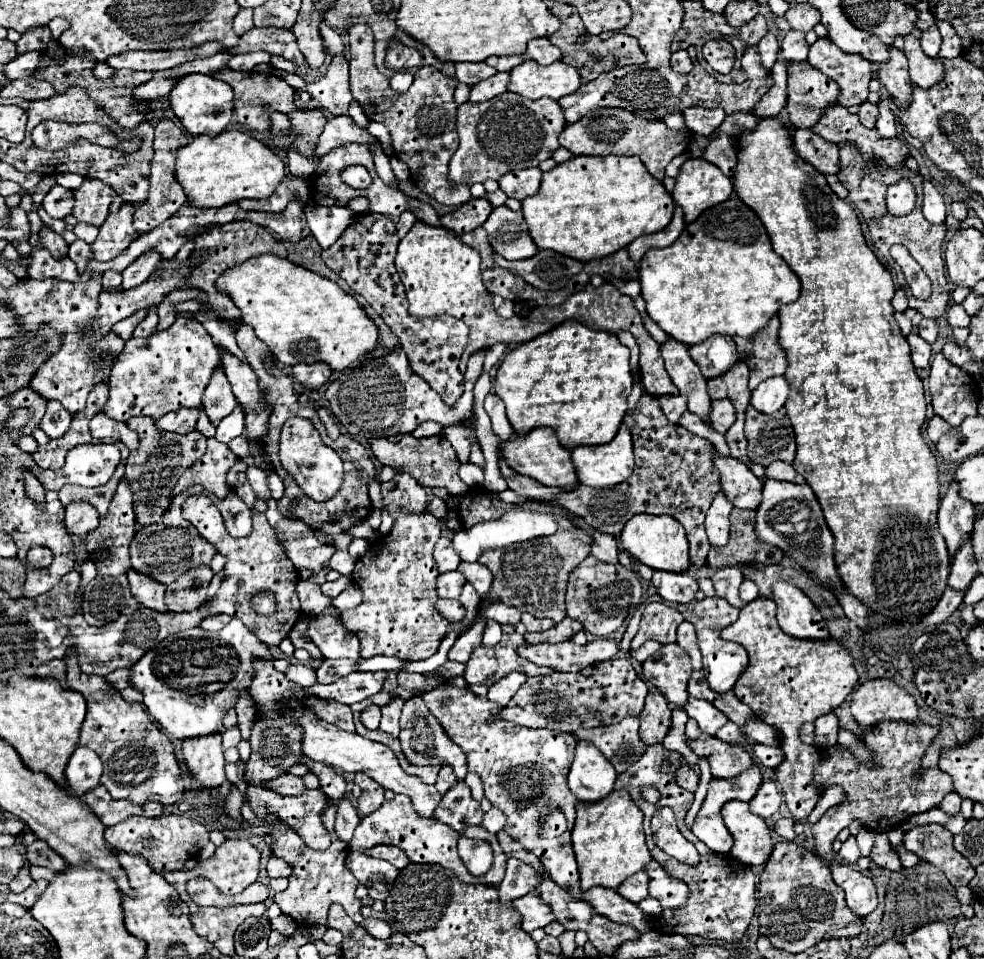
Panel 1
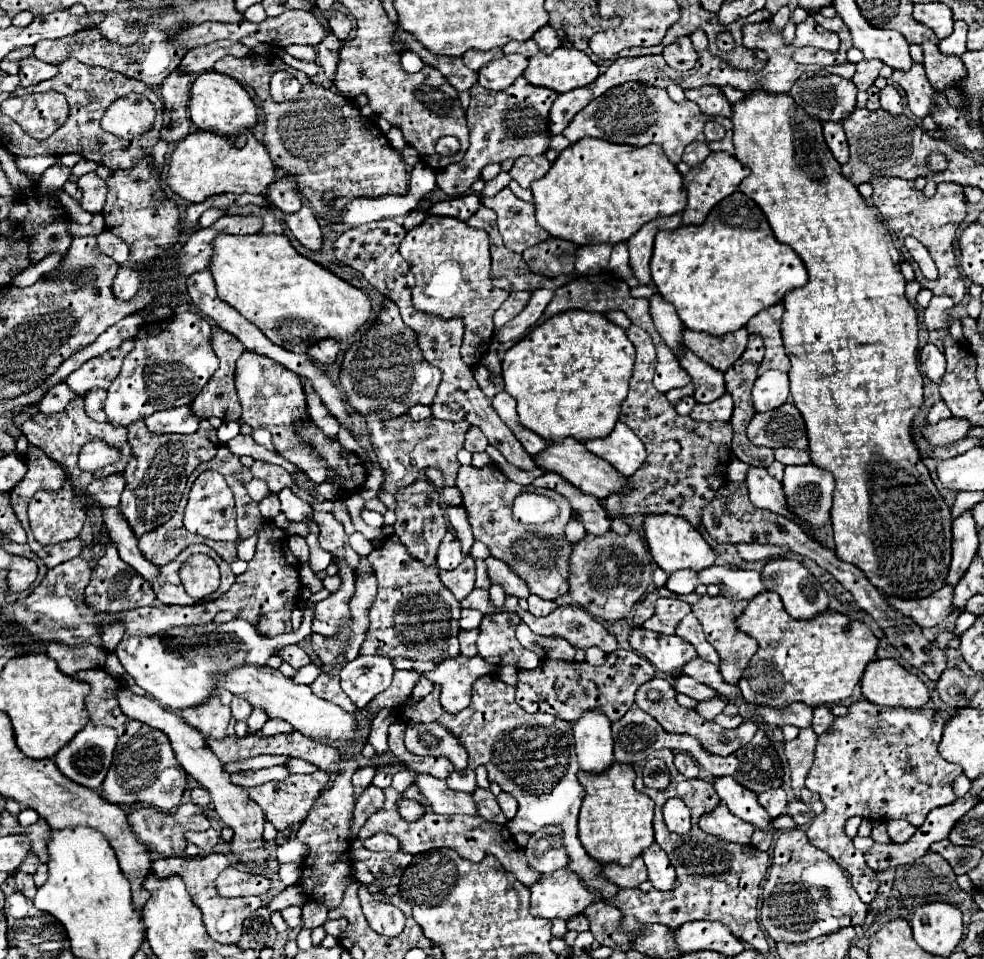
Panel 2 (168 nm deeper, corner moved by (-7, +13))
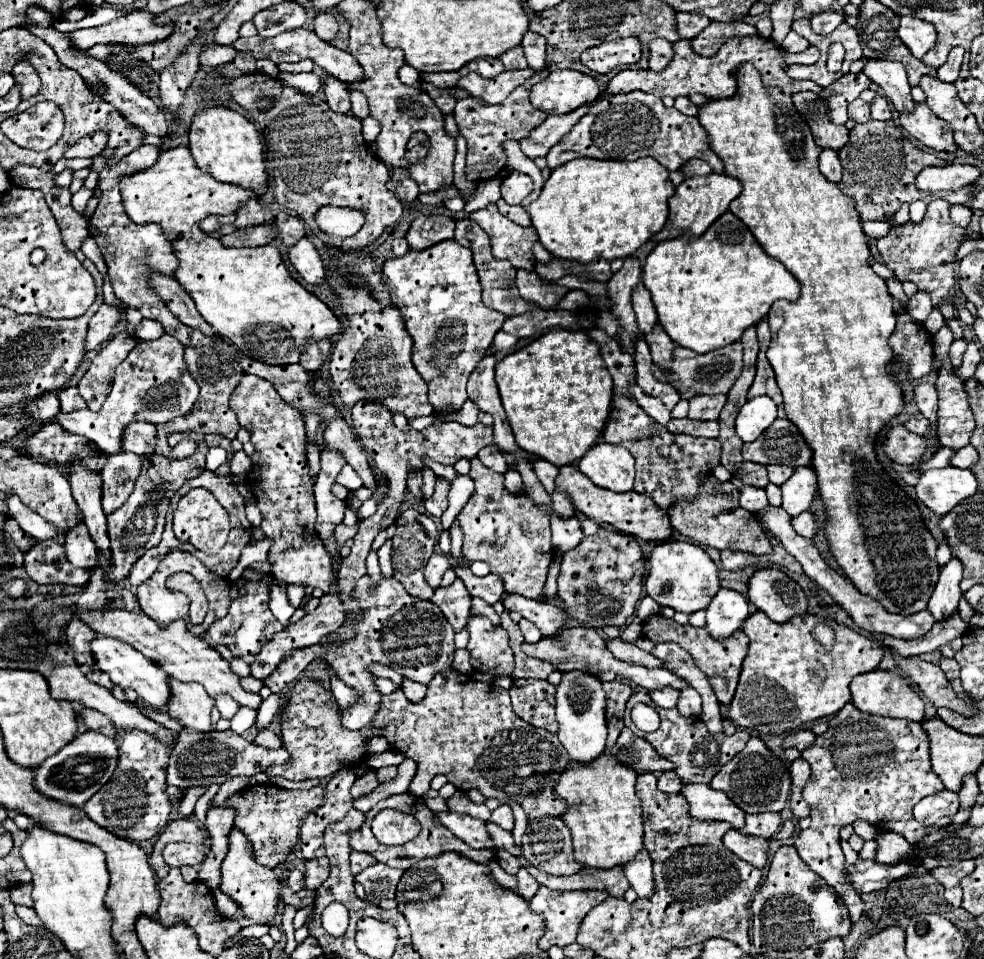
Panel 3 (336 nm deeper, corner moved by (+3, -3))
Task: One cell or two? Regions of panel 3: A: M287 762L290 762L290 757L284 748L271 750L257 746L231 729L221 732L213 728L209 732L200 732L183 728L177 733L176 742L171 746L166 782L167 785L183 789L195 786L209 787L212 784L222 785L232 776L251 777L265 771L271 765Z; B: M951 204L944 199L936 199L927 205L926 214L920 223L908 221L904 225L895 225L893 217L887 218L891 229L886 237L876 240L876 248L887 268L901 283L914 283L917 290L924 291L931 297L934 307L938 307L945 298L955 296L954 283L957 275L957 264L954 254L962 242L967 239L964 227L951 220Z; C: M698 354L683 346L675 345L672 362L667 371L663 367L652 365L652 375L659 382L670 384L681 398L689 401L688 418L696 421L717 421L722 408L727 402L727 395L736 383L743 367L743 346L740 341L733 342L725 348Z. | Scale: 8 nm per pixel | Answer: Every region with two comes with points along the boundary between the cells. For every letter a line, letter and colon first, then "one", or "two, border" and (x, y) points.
A: one
B: one
C: two, border (726, 395), (698, 394), (688, 400)

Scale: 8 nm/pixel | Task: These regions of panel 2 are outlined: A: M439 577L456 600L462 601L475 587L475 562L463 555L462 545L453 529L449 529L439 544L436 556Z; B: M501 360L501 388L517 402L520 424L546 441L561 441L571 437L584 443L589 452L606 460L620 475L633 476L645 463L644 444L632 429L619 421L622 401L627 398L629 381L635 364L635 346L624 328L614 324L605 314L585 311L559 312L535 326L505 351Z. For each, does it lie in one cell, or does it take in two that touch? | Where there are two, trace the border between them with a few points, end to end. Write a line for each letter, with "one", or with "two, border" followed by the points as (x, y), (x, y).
A: two, border (465, 555), (455, 567), (439, 569)
B: two, border (619, 421), (604, 437), (594, 437), (583, 442)

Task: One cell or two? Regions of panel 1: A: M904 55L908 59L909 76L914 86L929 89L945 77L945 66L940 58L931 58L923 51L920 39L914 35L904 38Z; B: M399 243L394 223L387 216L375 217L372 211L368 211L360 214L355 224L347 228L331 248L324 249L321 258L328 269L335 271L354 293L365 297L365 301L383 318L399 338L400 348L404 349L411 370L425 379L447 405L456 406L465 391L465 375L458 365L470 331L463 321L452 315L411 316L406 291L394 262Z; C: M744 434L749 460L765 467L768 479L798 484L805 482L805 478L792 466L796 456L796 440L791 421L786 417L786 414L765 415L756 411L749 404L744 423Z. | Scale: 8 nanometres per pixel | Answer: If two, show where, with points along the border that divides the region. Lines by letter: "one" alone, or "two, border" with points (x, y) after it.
A: one
B: one
C: two, border (791, 464), (783, 460), (772, 460), (765, 467)

